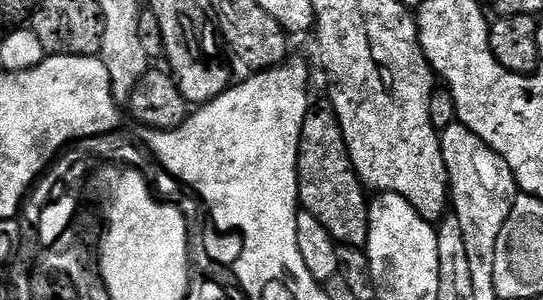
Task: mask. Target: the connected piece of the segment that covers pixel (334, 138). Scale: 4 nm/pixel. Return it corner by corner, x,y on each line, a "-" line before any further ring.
329,104
315,105
306,114
298,145
298,196
301,205
307,211
313,212
339,243
362,248
366,245
370,231
370,207
365,192
367,193
364,183
355,173
350,153
346,151
346,141
334,107

